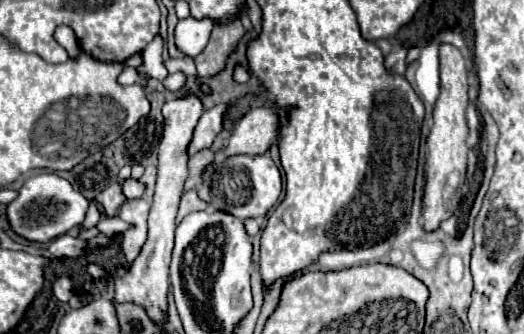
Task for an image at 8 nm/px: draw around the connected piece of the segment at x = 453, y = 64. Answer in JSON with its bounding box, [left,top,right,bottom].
[424,44,468,232]

